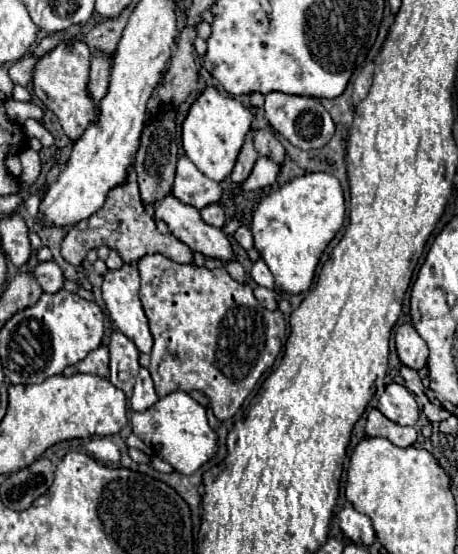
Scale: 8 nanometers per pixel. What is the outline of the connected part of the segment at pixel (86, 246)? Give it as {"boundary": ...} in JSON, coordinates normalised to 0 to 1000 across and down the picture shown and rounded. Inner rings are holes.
{"boundary":[[[290,298],[282,301],[277,323],[238,345],[229,370],[212,384],[172,399],[168,406],[159,406],[151,413],[151,421],[142,424],[142,431],[133,439],[133,460],[146,475],[177,478],[177,471],[190,464],[190,453],[212,449],[216,442],[234,442],[242,449],[255,449],[269,475],[282,475],[282,478],[299,475],[299,468],[308,468],[312,460],[325,460],[325,457],[352,457],[386,475],[421,475],[421,460],[417,460],[413,446],[404,446],[404,439],[395,439],[378,424],[347,421],[338,410],[338,399],[317,384],[312,363],[303,356],[299,316],[295,316]]]}

